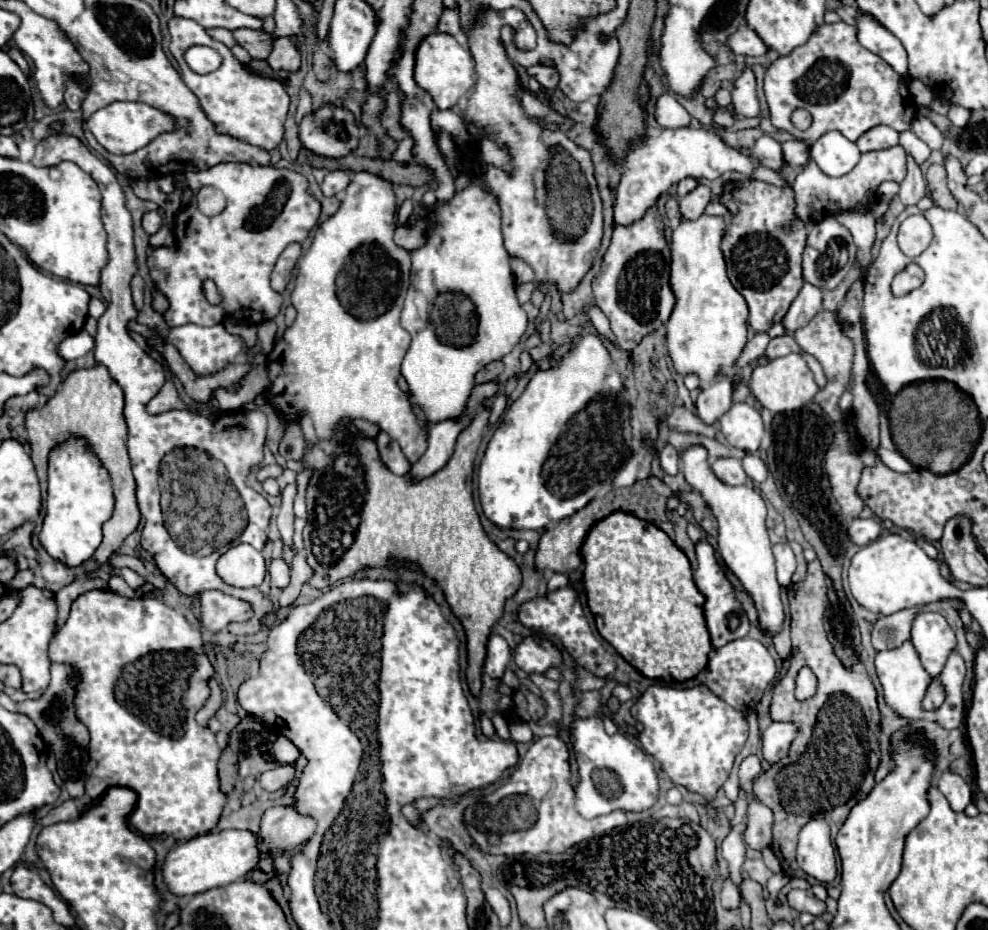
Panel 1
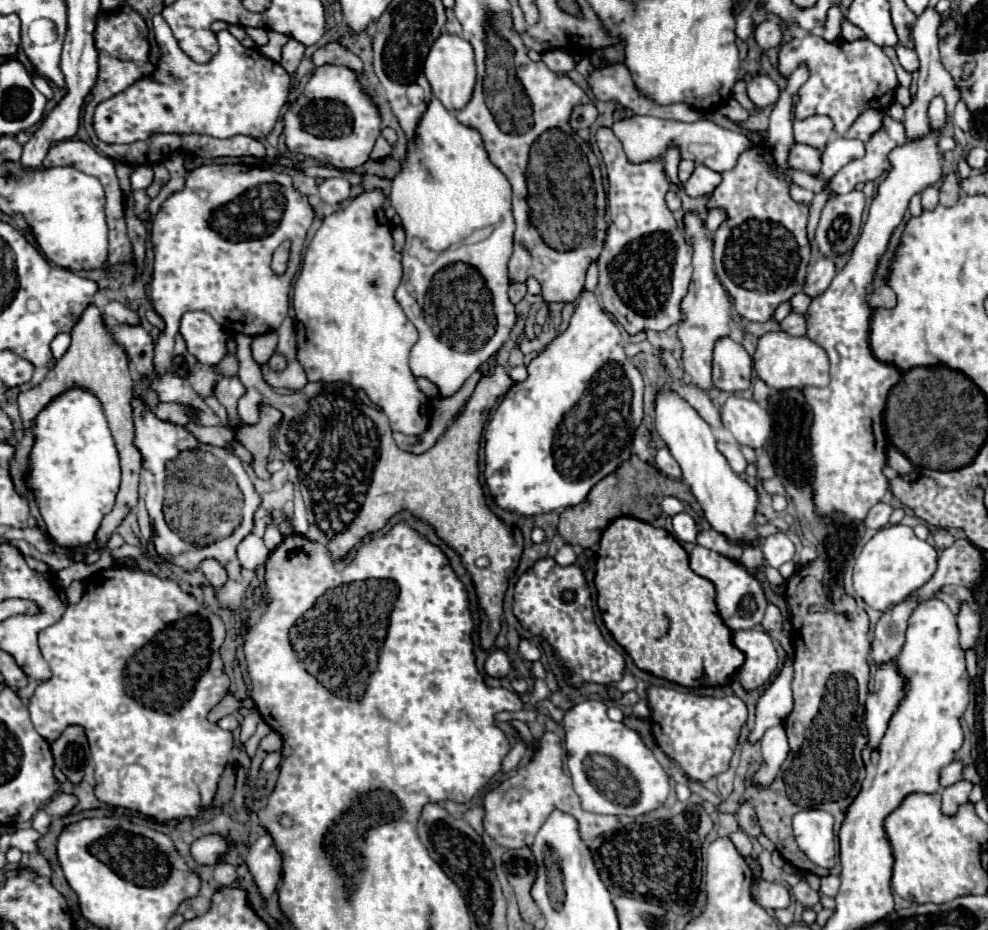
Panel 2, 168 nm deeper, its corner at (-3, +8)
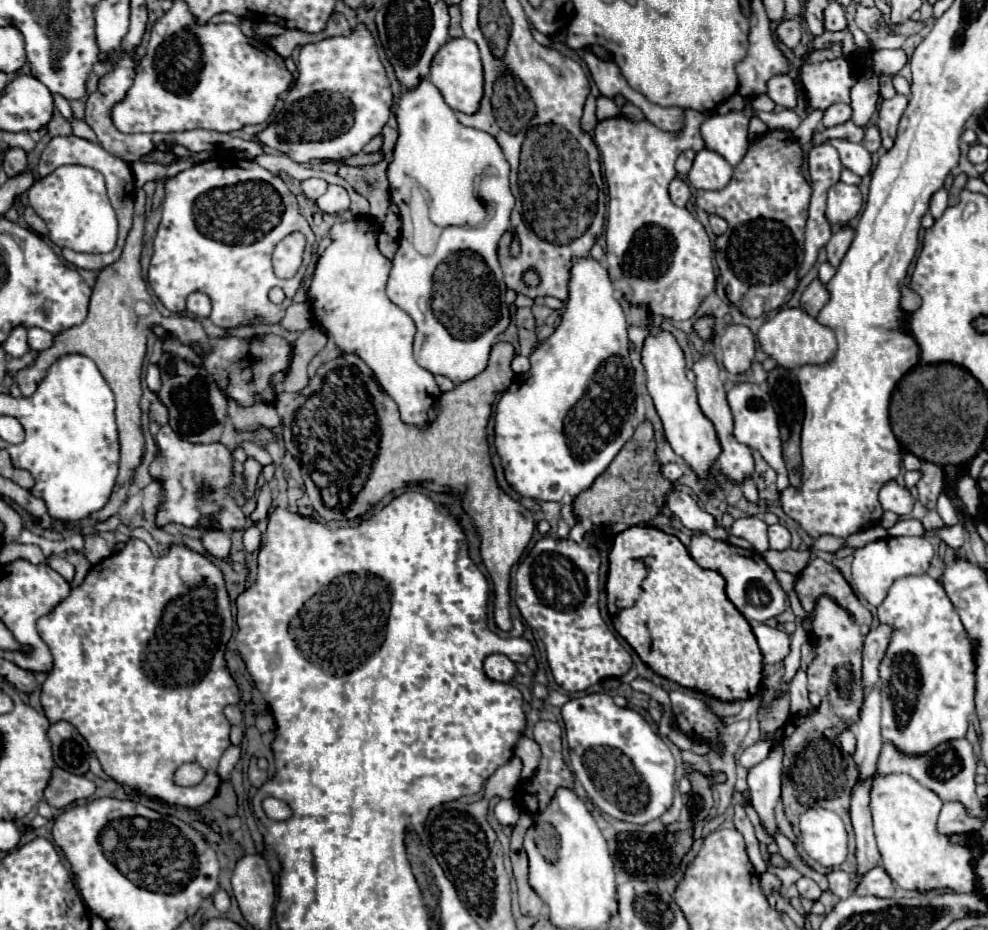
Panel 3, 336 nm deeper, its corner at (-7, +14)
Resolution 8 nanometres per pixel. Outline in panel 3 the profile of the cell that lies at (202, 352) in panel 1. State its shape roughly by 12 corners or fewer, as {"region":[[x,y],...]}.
{"region":[[192,292],[186,310],[196,318],[210,316],[210,298],[204,292]]}

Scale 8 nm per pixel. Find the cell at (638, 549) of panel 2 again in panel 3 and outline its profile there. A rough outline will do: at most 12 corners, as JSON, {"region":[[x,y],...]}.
{"region":[[658,528],[618,534],[608,612],[656,674],[762,690],[724,578]]}

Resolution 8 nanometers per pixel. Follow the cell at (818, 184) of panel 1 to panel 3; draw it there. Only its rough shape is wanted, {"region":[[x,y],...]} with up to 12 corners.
{"region":[[902,94],[882,100],[878,128],[882,148],[888,150],[896,136],[900,114],[908,98]]}

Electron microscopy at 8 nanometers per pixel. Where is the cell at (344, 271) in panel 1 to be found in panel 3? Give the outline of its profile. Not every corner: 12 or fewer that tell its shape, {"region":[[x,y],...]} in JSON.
{"region":[[370,218],[332,226],[312,322],[356,352],[404,422],[440,388],[412,356],[414,322],[386,296]]}

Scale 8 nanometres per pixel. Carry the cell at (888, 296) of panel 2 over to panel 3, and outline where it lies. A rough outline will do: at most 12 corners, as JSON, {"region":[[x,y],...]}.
{"region":[[906,284],[902,288],[902,310],[914,312],[920,308],[920,296]]}

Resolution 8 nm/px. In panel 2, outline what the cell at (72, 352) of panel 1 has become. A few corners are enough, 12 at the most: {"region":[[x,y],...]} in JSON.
{"region":[[58,334],[50,348],[54,358],[64,356],[70,344],[70,334]]}

